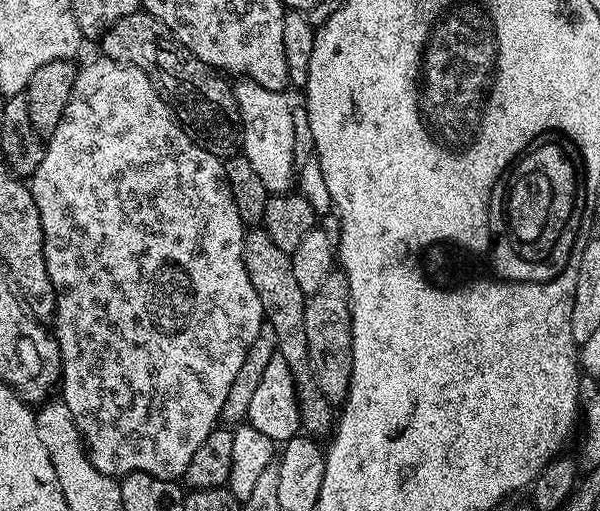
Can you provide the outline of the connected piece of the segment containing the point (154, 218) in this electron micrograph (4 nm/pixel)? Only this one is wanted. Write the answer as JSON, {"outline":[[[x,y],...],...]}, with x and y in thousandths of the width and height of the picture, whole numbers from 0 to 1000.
{"outline":[[[172,108],[162,112],[162,119],[147,119],[140,129],[135,125],[128,133],[127,153],[113,188],[113,200],[103,217],[103,229],[97,233],[97,249],[90,249],[90,256],[78,262],[73,301],[50,348],[57,397],[63,405],[63,429],[70,429],[77,530],[83,538],[83,554],[90,558],[90,569],[93,571],[93,618],[90,622],[93,644],[90,642],[90,658],[100,681],[103,761],[107,753],[103,781],[110,789],[110,796],[117,796],[117,812],[123,820],[135,855],[140,859],[140,877],[147,883],[147,896],[157,906],[157,914],[163,914],[163,922],[170,922],[180,933],[195,937],[205,933],[208,926],[222,926],[223,922],[243,922],[243,930],[263,930],[270,937],[300,937],[305,935],[310,914],[317,910],[317,898],[323,890],[323,883],[330,883],[330,875],[337,875],[343,851],[350,851],[350,843],[362,838],[370,789],[377,789],[377,773],[383,767],[383,757],[397,736],[397,724],[402,722],[403,708],[410,705],[410,695],[417,687],[423,663],[430,663],[433,634],[443,622],[437,609],[437,593],[430,585],[430,569],[423,569],[423,554],[417,554],[417,538],[410,538],[410,515],[403,507],[403,476],[407,474],[410,442],[405,429],[397,421],[397,405],[390,405],[390,382],[383,374],[383,358],[373,341],[373,315],[358,307],[350,295],[343,295],[323,272],[317,272],[317,264],[310,264],[310,256],[287,223],[287,211],[267,188],[267,176],[262,174],[260,164],[230,131],[207,127],[200,119],[187,119],[182,112]]]}

